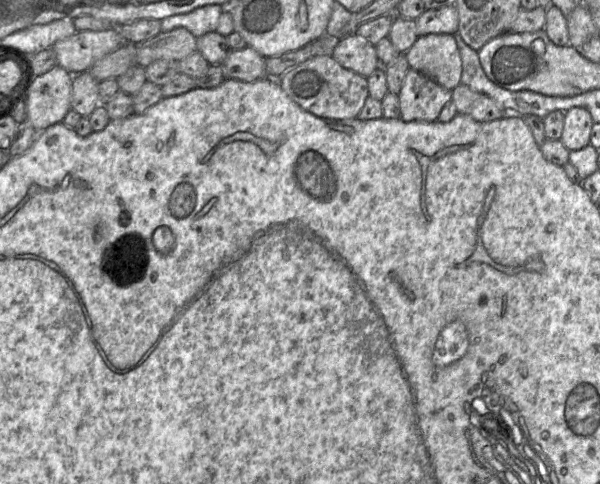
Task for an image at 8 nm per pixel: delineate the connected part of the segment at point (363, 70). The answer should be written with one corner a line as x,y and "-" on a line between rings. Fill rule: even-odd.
355,34
337,41
331,56
342,67
366,79
378,68
379,58
375,46

